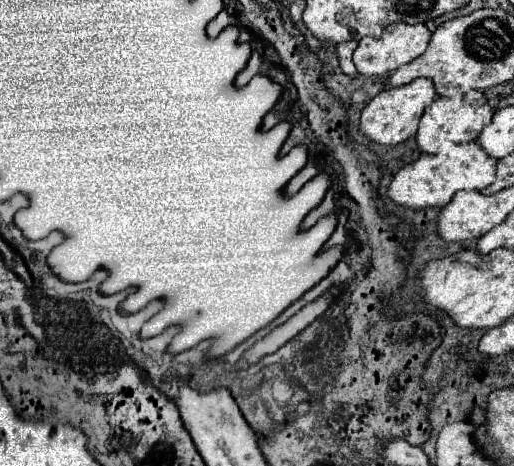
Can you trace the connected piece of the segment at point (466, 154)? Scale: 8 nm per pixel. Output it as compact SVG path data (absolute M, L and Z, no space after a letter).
M474 141L463 143L451 143L439 149L439 153L423 153L421 157L409 165L405 165L391 181L389 197L403 205L413 209L423 207L445 207L453 195L461 189L485 189L495 181L495 165L497 159L487 155Z

